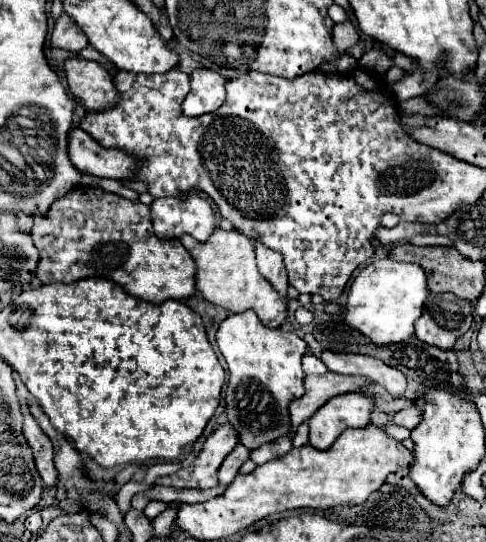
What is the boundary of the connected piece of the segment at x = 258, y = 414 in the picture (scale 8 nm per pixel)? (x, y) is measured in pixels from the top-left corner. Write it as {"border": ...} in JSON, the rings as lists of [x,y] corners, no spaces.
{"border":[[[252,310],[228,316],[220,324],[216,338],[230,372],[226,388],[228,422],[234,426],[240,444],[252,450],[288,436],[292,430],[288,406],[304,394],[302,356],[306,342],[294,332],[266,328]]]}

